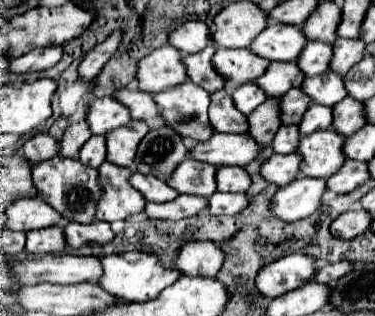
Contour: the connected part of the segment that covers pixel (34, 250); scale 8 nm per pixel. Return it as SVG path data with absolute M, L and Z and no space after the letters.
M61 226L43 228L43 232L27 232L27 246L29 254L57 254L65 252L67 242Z

